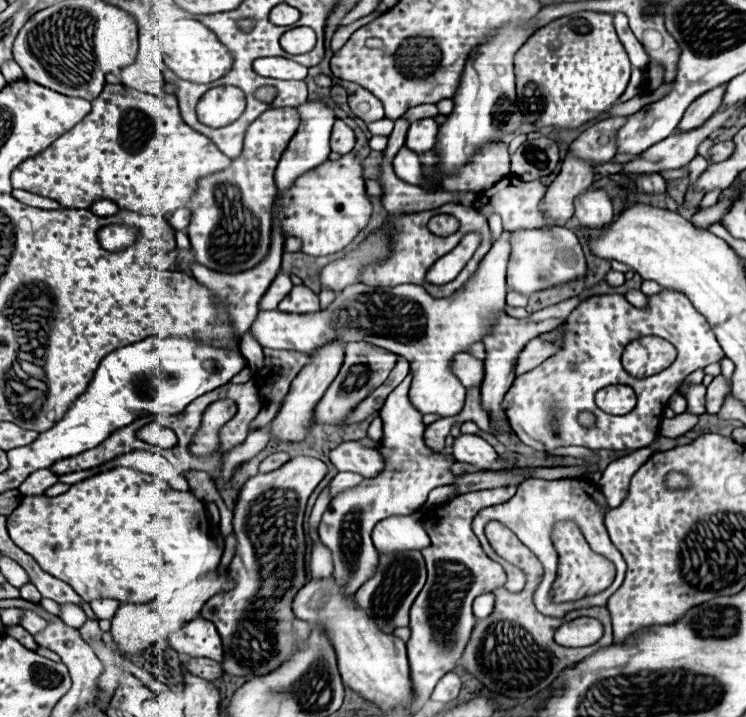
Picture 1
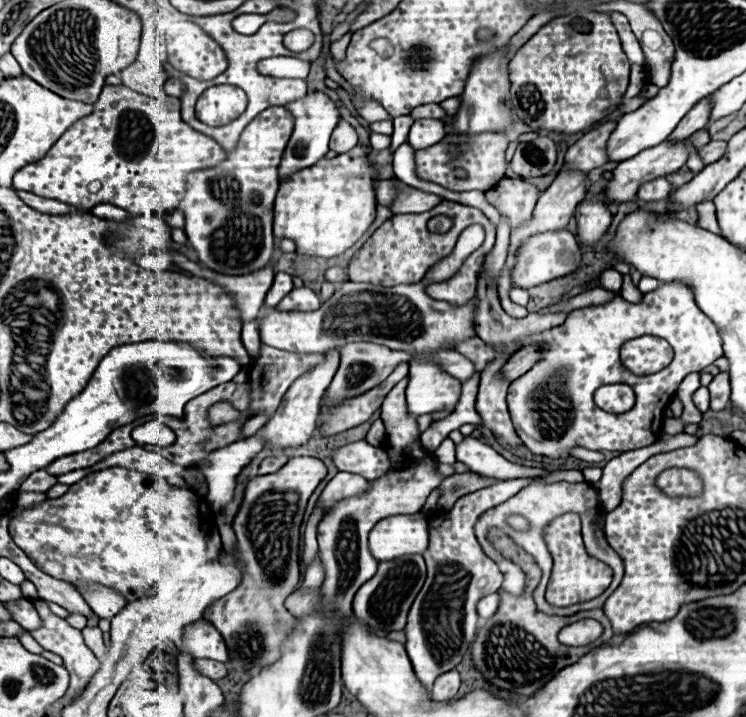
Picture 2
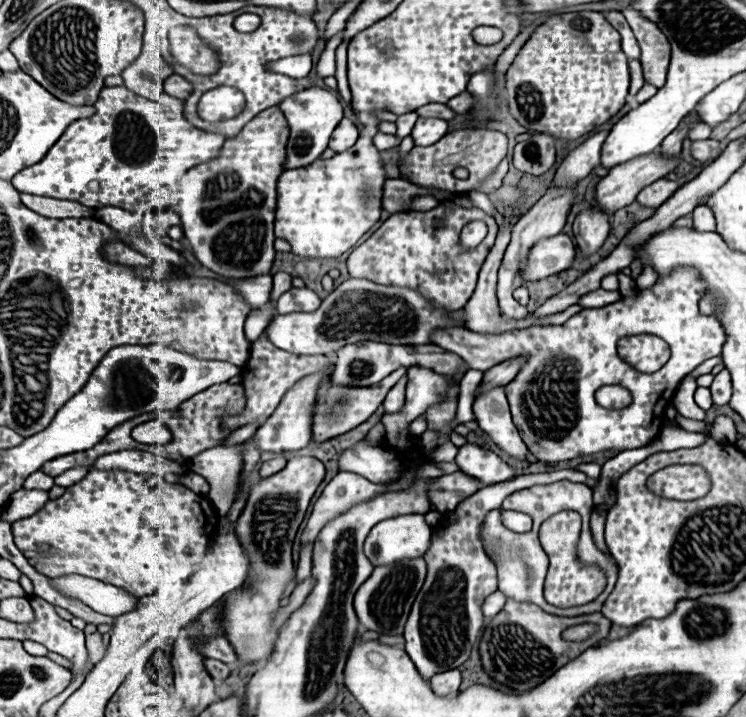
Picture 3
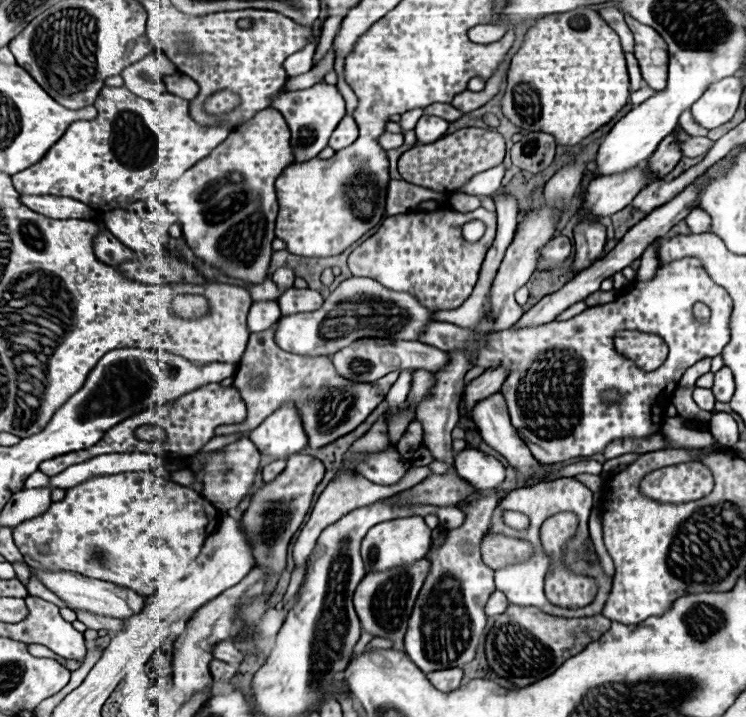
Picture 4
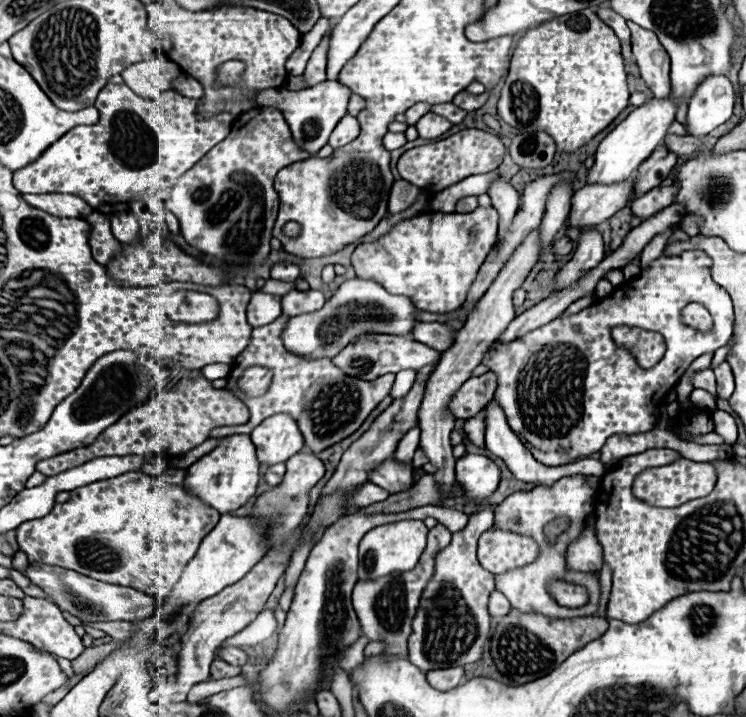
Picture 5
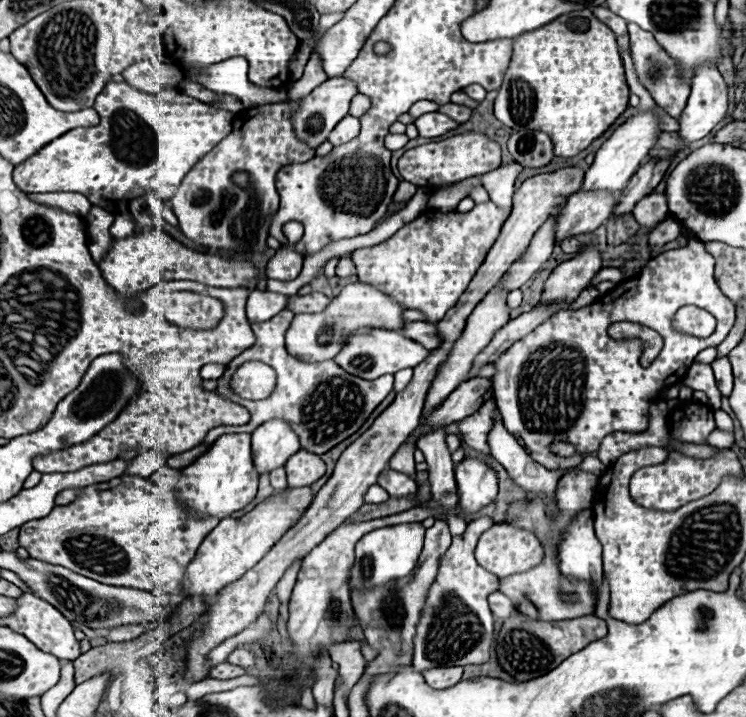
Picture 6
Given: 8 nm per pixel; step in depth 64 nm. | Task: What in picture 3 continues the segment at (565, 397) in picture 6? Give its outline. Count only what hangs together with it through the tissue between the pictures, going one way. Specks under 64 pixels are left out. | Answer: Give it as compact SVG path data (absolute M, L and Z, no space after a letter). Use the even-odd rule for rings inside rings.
M678 266L672 270L668 276L658 276L656 284L650 288L638 288L634 296L630 298L620 298L614 304L602 306L602 308L584 308L572 320L564 324L552 324L552 326L532 326L532 328L522 328L516 332L502 332L498 336L482 336L478 332L472 332L468 328L438 328L432 332L430 342L448 350L456 352L470 368L476 370L488 370L494 364L500 364L510 358L524 356L526 364L520 368L520 374L512 382L504 386L512 420L516 428L520 430L520 436L526 440L538 444L542 450L532 452L538 460L542 462L560 462L560 460L570 460L582 454L596 454L604 452L610 448L618 450L630 450L630 448L642 448L648 446L660 432L662 422L664 422L664 412L678 384L684 380L688 372L692 372L698 364L702 364L708 358L716 358L722 354L722 346L726 342L726 332L718 316L700 316L698 314L698 302L704 296L708 284L700 276L696 268L686 268ZM632 334L656 334L664 342L668 342L672 356L664 364L662 370L654 374L642 374L634 370L628 362L620 360L616 354L616 342L624 336ZM606 384L618 384L630 390L632 402L622 408L622 410L606 410L596 404L594 394L598 388Z

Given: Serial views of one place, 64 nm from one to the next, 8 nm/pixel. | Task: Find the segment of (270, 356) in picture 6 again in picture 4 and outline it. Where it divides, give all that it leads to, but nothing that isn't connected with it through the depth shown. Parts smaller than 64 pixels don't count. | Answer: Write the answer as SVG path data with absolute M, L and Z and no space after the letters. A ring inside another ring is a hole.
M276 324L272 328L266 328L264 332L250 334L248 348L236 366L232 384L250 384L254 374L262 374L262 372L264 372L264 382L258 388L250 386L250 410L244 420L244 426L220 426L216 428L216 436L250 432L278 408L286 404L294 404L296 410L300 412L302 426L304 426L304 432L308 434L310 448L322 448L350 434L352 430L356 430L370 416L370 412L386 398L390 386L398 378L398 372L392 372L376 380L374 384L352 382L336 374L336 368L332 366L330 358L296 356L296 354L284 352L274 342L274 334L276 334Z

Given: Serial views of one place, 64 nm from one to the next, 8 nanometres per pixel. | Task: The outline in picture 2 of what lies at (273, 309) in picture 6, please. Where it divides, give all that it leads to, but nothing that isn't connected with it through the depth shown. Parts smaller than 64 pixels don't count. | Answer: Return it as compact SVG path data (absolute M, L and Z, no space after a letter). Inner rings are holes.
M260 318L252 320L252 322L246 322L242 326L242 342L244 342L244 348L248 350L250 358L258 356L258 346L260 346Z

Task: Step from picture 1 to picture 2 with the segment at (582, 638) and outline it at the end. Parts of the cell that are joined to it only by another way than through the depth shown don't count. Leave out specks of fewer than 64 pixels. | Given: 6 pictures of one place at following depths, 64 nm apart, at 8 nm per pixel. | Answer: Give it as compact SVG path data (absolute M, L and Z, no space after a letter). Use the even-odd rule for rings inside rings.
M590 620L590 622L578 622L576 626L562 628L558 634L558 640L566 646L584 646L594 642L600 634L602 634L602 626Z

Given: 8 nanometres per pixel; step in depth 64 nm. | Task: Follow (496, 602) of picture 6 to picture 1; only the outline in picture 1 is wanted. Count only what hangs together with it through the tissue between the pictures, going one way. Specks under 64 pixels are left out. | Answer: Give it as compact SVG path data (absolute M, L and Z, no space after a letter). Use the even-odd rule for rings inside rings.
M482 594L474 600L474 616L476 618L488 618L494 610L494 594Z

